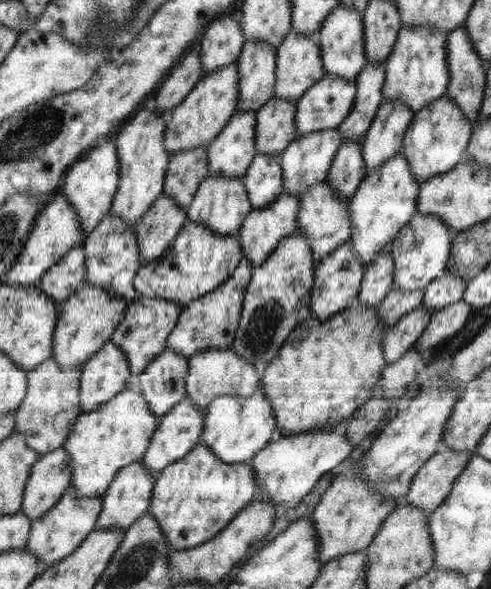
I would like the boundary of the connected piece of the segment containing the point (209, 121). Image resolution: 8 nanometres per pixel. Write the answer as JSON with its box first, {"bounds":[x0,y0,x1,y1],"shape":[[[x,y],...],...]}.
{"bounds":[164,62,238,153],"shape":[[[236,62],[213,74],[201,78],[195,87],[169,113],[164,129],[164,148],[168,153],[190,151],[194,147],[206,147],[224,128],[235,113],[238,102],[238,75]]]}

